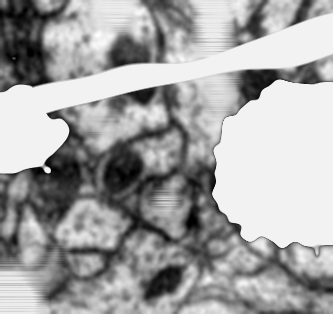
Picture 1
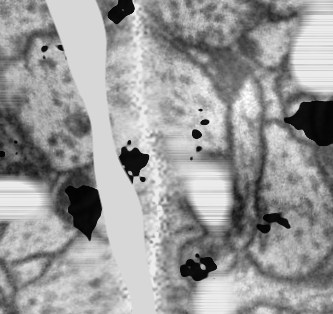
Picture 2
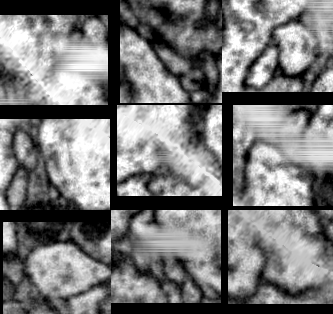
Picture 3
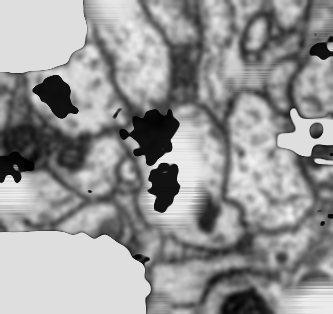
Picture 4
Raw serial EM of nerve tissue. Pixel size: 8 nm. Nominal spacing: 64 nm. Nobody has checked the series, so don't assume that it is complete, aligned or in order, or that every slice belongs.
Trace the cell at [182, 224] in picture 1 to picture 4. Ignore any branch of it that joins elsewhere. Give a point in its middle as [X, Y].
[128, 172]

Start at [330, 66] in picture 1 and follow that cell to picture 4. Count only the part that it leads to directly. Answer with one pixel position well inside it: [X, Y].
[290, 3]

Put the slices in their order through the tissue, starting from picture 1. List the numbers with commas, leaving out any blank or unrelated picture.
1, 2, 3, 4

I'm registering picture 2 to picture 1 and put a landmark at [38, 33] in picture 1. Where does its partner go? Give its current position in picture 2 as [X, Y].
[1, 77]

